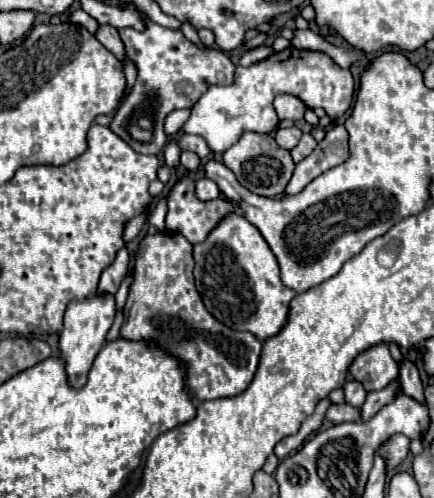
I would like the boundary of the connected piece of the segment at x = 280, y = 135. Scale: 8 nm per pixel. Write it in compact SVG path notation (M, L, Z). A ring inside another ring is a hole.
M279 127L275 131L275 141L283 149L293 149L299 143L299 137L301 137L301 131L297 127L287 127L287 129Z

